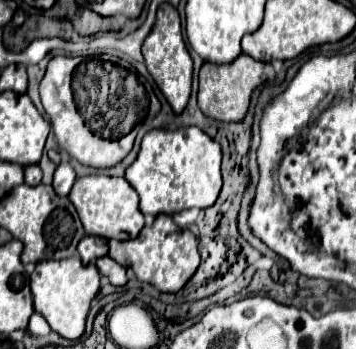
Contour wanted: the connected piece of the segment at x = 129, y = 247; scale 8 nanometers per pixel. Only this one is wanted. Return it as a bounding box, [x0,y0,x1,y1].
[108,214,199,293]

